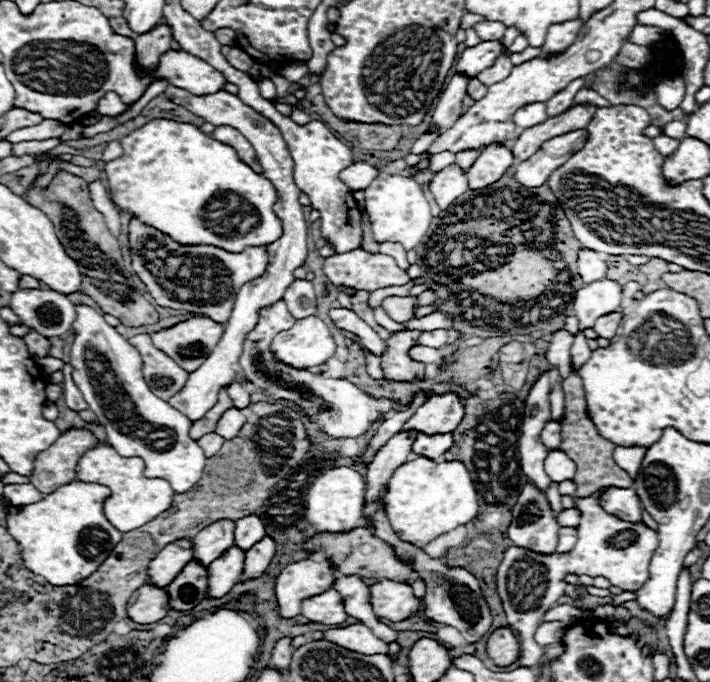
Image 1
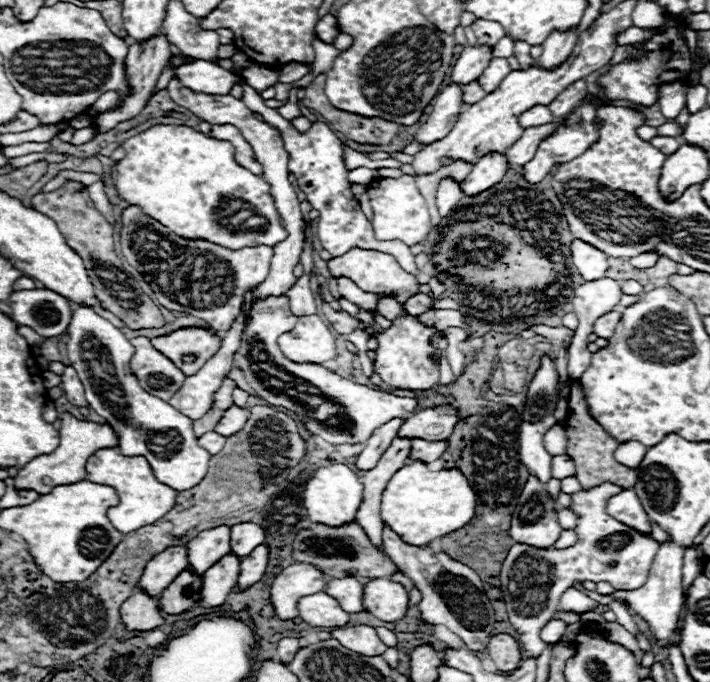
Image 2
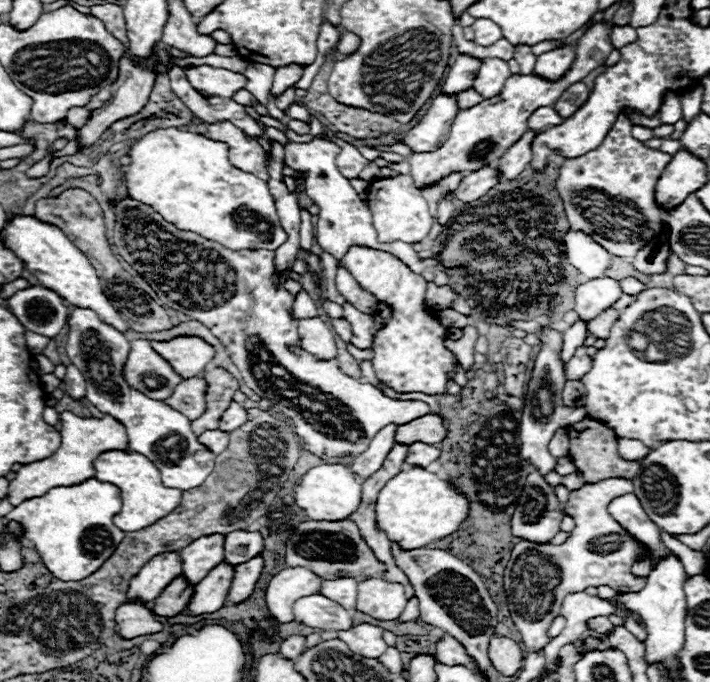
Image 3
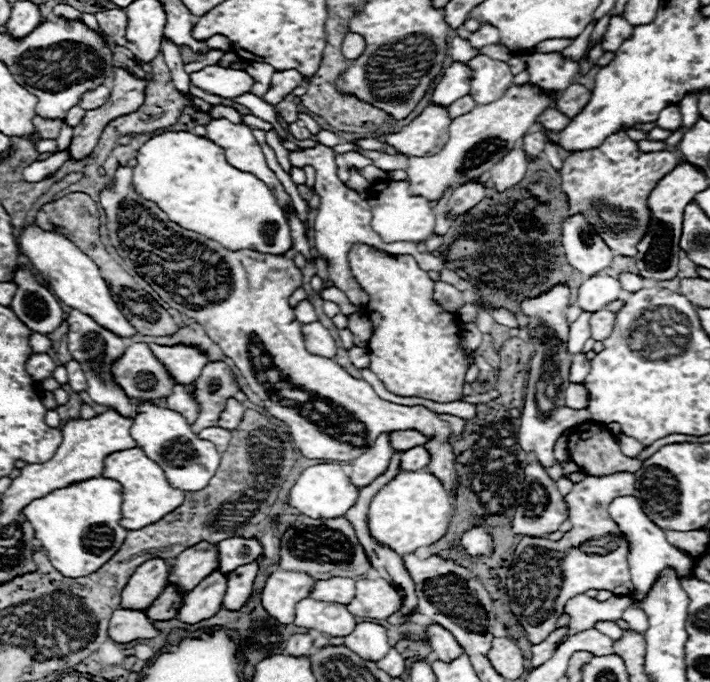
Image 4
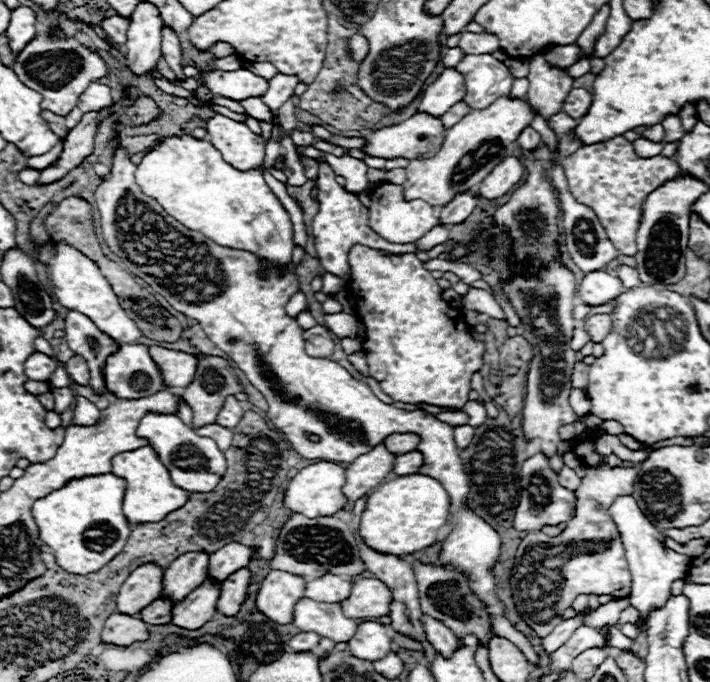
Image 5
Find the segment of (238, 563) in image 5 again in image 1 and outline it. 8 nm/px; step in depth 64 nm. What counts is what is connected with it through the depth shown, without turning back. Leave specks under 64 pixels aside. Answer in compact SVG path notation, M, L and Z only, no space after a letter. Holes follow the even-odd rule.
M246 516L242 520L236 522L234 528L234 546L238 546L240 550L248 552L252 544L260 542L260 538L266 536L266 528L260 522L258 516Z

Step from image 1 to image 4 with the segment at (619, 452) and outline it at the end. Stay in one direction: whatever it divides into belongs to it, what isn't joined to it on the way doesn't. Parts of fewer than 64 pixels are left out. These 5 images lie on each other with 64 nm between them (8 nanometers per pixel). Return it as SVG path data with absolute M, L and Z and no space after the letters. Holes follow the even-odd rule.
M618 434L616 442L618 442L622 454L626 454L626 456L638 456L644 448L636 438L630 438L630 436L624 436L624 434Z

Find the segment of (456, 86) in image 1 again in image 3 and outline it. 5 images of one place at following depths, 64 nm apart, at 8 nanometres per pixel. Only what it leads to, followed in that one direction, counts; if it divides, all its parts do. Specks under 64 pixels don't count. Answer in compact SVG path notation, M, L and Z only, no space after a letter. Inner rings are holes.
M436 96L422 120L400 138L400 144L410 146L412 152L436 150L436 146L442 146L448 140L452 118L456 118L456 114L456 96Z

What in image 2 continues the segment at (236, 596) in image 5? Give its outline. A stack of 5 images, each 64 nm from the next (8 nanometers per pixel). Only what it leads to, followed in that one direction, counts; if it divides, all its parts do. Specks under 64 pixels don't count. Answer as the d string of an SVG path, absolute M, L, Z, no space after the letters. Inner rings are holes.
M260 544L248 558L242 558L236 590L246 590L248 586L256 584L264 576L266 566L268 566L268 546Z

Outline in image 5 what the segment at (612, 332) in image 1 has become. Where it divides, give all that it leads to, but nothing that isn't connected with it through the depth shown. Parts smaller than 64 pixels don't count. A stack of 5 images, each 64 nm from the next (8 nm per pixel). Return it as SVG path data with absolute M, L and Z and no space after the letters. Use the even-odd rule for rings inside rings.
M594 314L586 320L584 330L590 334L592 342L602 342L612 330L612 316L610 314Z

